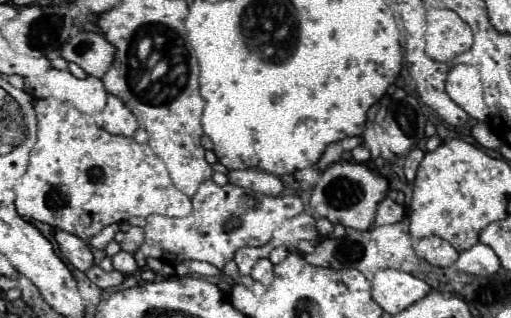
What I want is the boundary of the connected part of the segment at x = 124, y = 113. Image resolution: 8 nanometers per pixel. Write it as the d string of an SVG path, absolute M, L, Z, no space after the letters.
M113 94L109 96L103 112L97 114L97 124L109 134L121 134L121 136L133 136L135 130L139 128L133 112Z

